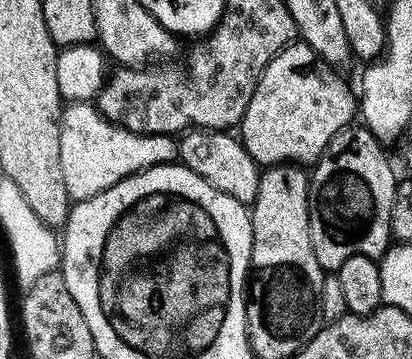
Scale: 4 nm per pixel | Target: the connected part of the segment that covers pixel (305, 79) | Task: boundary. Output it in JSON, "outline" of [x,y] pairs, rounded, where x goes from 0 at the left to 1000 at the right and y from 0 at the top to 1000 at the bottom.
{"outline":[[[714,111],[692,139],[677,139],[631,203],[631,220],[600,284],[592,331],[583,337],[578,382],[592,398],[597,423],[607,423],[607,435],[633,465],[672,457],[765,457],[786,429],[801,390],[811,390],[816,370],[837,362],[867,326],[869,273],[857,242],[852,251],[833,214],[806,223],[818,198],[806,192],[803,201],[791,201],[791,192],[782,195],[782,178],[784,170],[762,145],[762,134],[752,134],[752,123]]]}

